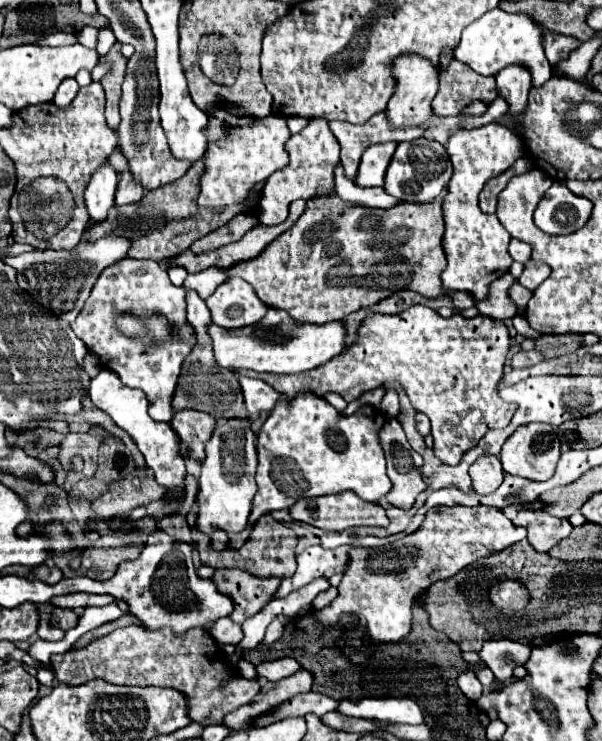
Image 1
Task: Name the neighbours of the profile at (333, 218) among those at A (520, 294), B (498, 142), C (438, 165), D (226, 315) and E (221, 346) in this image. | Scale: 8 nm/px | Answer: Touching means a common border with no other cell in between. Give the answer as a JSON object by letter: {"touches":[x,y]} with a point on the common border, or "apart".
{"A":"apart","B":{"touches":[442,245]},"C":{"touches":[422,202]},"D":{"touches":[246,282]},"E":{"touches":[302,321]}}

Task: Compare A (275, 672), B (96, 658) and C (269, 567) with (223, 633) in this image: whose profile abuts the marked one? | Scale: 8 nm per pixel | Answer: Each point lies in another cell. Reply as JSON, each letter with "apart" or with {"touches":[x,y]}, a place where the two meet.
{"A":"apart","B":{"touches":[213,639]},"C":"apart"}

